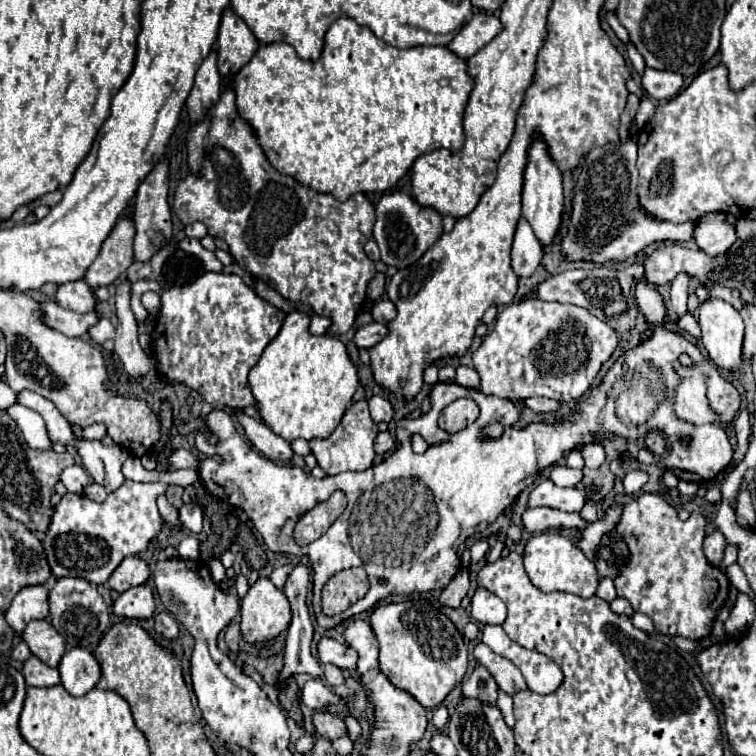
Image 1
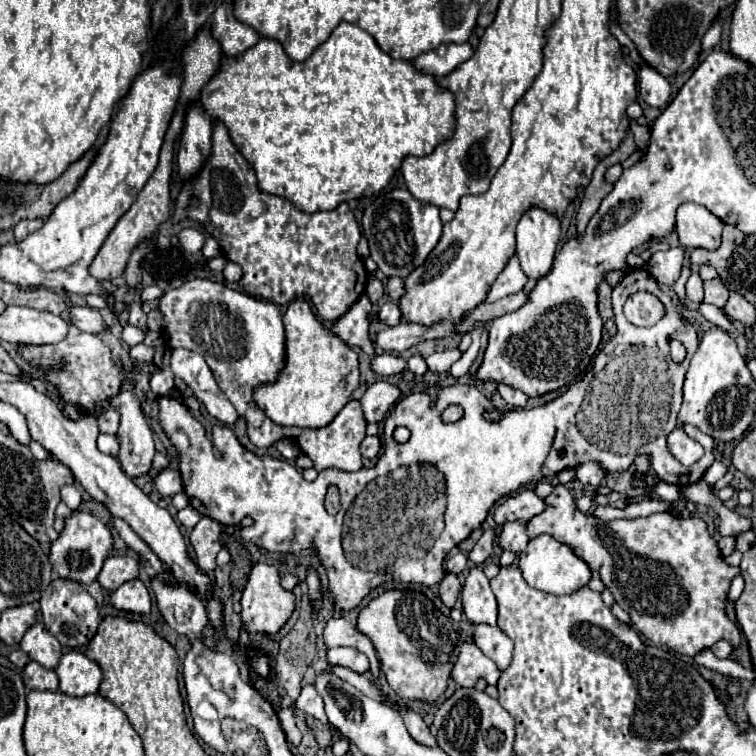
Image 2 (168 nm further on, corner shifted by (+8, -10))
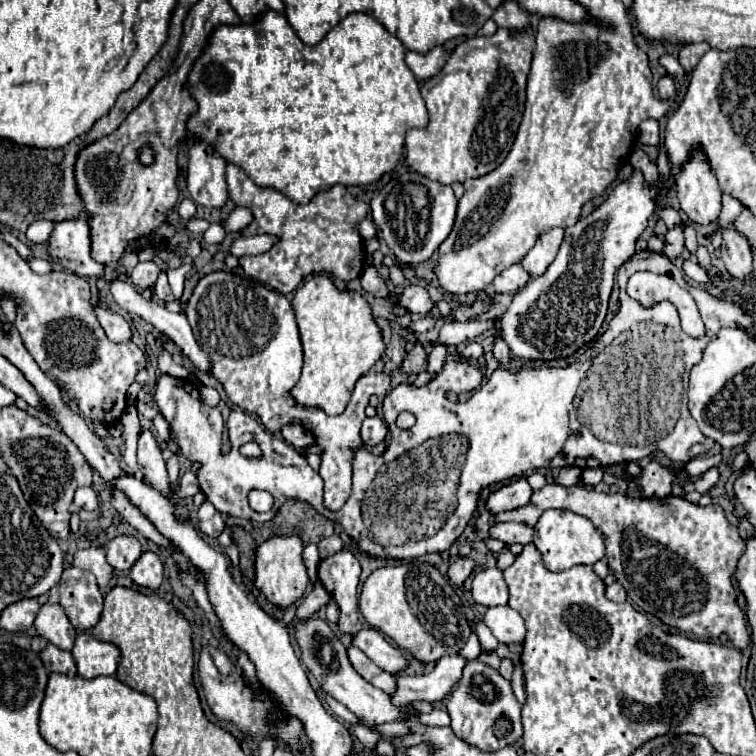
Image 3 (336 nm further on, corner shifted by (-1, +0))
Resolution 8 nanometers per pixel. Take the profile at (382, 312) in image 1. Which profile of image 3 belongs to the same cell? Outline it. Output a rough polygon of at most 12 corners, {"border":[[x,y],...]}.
{"border":[[420,284],[402,288],[398,304],[410,314],[428,314],[434,306]]}

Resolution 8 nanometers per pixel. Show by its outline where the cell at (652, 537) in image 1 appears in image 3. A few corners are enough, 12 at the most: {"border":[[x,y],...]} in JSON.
{"border":[[546,484],[496,522],[586,516],[628,598],[698,640],[750,632],[718,504]]}

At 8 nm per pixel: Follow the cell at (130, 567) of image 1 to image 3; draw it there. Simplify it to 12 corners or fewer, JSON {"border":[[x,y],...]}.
{"border":[[116,536],[106,548],[108,564],[128,572],[142,554],[132,536]]}

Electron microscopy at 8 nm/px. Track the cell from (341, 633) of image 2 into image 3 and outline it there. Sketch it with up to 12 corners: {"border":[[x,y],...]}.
{"border":[[340,550],[318,566],[322,586],[340,606],[338,628],[362,630],[360,564]]}

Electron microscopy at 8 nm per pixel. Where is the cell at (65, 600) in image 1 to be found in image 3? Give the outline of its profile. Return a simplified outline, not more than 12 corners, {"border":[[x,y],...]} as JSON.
{"border":[[68,564],[58,592],[76,632],[98,624],[104,596],[92,572]]}

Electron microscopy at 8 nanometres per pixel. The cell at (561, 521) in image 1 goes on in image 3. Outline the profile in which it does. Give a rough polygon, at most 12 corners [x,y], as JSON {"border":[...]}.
{"border":[[520,522],[494,524],[490,536],[504,544],[530,544],[534,530]]}

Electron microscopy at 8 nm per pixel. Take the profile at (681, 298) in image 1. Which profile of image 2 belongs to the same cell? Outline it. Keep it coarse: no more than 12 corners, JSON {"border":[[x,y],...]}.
{"border":[[683,248],[655,252],[649,270],[659,284],[675,284]]}

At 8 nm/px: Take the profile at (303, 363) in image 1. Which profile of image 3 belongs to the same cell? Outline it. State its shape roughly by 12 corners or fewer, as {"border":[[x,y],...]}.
{"border":[[310,276],[292,308],[302,406],[342,414],[384,342],[366,300]]}

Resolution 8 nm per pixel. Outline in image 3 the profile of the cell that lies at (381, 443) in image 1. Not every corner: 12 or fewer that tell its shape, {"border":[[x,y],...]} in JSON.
{"border":[[366,418],[360,436],[366,446],[376,446],[386,438],[382,418]]}

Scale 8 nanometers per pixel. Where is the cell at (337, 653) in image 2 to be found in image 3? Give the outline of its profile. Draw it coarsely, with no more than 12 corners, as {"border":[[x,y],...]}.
{"border":[[374,628],[354,634],[374,664],[390,674],[406,666],[404,654]]}

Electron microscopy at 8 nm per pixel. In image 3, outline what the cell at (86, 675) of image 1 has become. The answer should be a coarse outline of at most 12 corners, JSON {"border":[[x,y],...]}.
{"border":[[84,632],[72,656],[78,676],[92,680],[116,672],[120,652]]}

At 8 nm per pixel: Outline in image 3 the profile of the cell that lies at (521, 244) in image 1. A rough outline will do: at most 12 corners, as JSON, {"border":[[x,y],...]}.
{"border":[[522,264],[500,272],[492,288],[496,294],[518,292],[530,280]]}

